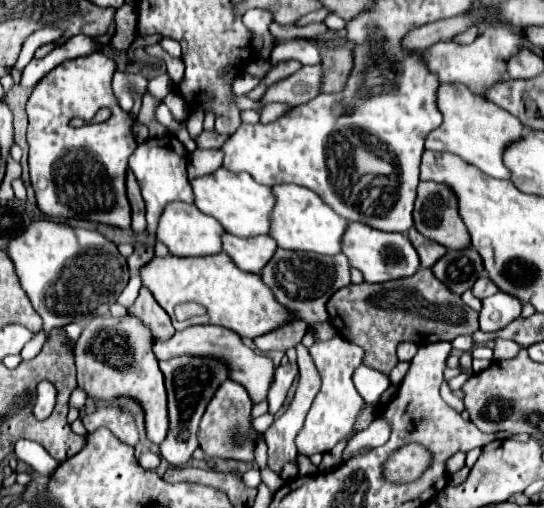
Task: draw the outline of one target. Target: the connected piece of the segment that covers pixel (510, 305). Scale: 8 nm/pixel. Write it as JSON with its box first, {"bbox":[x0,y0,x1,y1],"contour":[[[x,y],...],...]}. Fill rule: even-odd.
{"bbox":[480,292,522,332],"contour":[[[496,292],[494,296],[482,300],[480,310],[480,328],[484,332],[496,332],[516,320],[522,312],[522,304],[504,292]]]}

